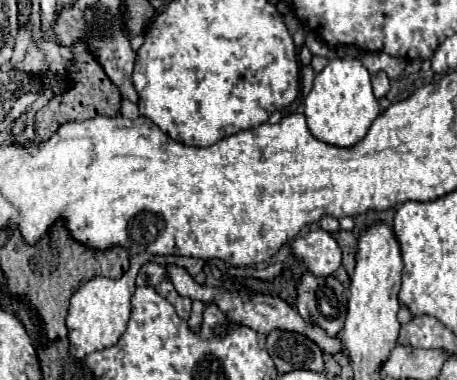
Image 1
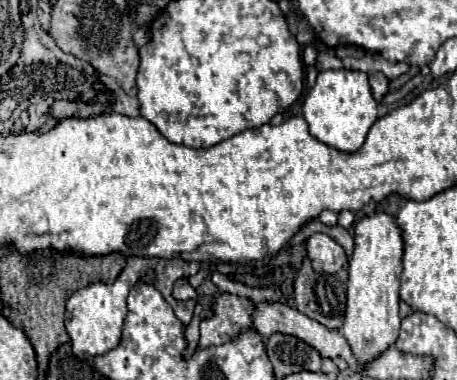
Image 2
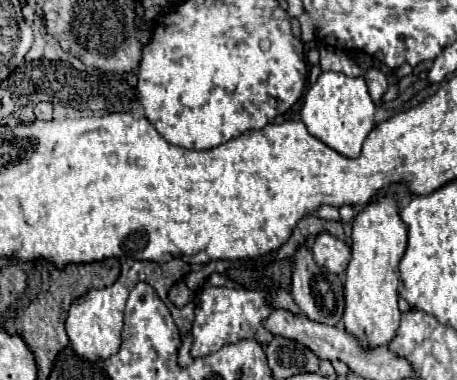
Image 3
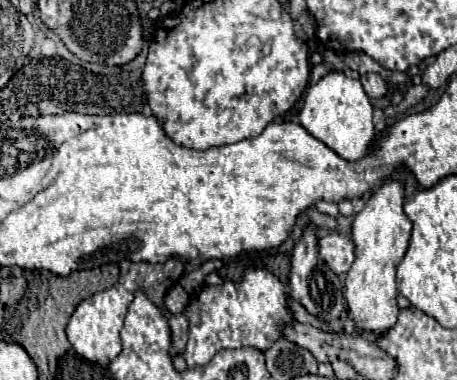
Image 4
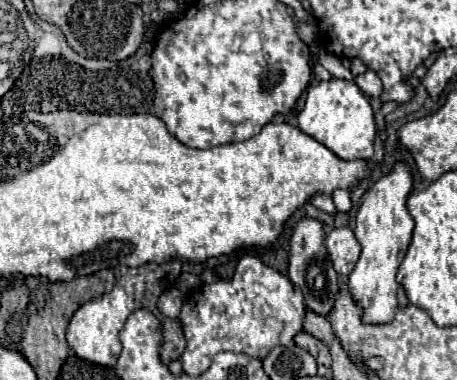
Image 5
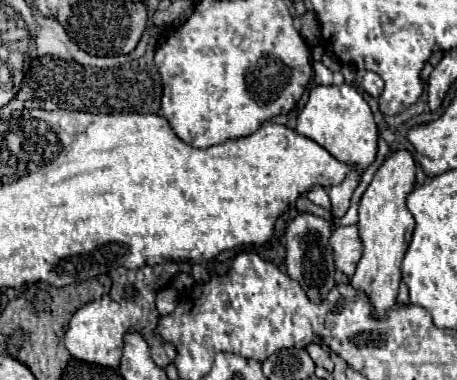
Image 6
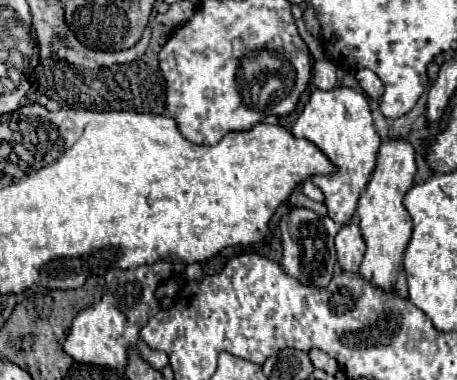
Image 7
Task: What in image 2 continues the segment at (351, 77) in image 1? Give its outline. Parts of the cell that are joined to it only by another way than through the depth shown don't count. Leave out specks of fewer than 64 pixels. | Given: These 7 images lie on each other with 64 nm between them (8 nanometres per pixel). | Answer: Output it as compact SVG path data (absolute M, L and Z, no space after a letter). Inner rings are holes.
M346 68L320 72L316 86L304 98L302 114L314 138L318 138L320 142L336 150L356 152L364 144L370 126L378 118L378 108L370 90L368 74L360 70L346 70Z

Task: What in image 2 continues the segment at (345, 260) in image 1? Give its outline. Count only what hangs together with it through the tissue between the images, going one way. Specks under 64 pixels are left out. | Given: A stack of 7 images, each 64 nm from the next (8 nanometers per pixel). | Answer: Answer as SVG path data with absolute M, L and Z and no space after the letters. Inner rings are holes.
M334 226L330 228L330 236L344 248L346 256L350 258L352 256L352 250L354 250L354 238L350 236L350 232L346 228L340 228L340 226Z

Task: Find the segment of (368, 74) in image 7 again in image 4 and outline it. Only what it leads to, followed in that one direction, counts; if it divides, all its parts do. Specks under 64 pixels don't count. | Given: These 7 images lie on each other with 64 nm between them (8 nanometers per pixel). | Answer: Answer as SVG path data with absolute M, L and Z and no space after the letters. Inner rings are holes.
M364 74L360 76L360 82L370 98L382 98L388 92L386 80L380 74Z

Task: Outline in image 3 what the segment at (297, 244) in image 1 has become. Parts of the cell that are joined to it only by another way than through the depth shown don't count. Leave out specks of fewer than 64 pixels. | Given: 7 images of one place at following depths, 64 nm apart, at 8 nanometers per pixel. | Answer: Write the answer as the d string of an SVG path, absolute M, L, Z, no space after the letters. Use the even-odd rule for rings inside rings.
M322 232L316 236L314 244L312 244L312 256L314 256L314 262L322 268L326 268L328 272L332 274L340 274L346 270L350 258L352 258L352 252L350 252L350 246L346 242L340 242L336 240L332 234L328 232Z

